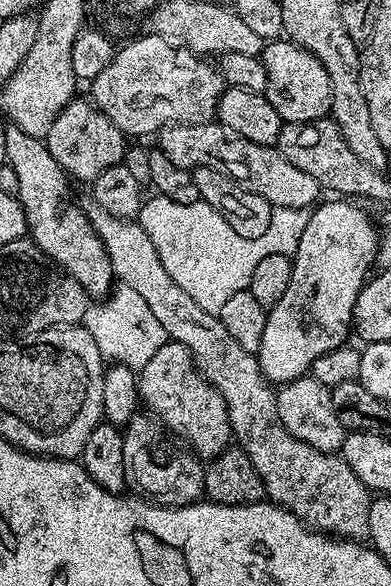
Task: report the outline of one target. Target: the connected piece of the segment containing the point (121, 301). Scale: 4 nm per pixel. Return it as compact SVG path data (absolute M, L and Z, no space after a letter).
M118 282L104 301L90 302L87 311L84 312L83 319L80 324L93 337L102 358L109 363L129 365L134 369L140 369L145 366L147 360L159 351L159 347L168 340L163 325L156 318L150 306L143 300L142 296L132 290L127 284Z

